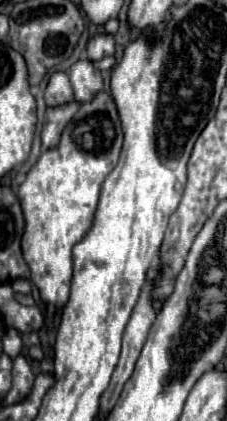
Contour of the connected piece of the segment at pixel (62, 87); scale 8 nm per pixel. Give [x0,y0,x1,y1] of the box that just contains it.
[45,72,73,106]

